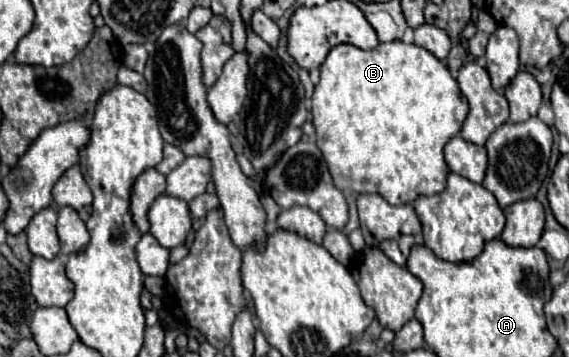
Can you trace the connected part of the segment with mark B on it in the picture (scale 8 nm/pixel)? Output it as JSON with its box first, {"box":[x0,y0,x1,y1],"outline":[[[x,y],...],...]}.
{"box":[311,40,469,204],"outline":[[[393,40],[393,42],[387,42],[387,44],[379,44],[377,48],[373,50],[361,50],[357,46],[351,46],[351,44],[339,44],[335,46],[329,54],[327,54],[327,60],[321,64],[321,80],[319,84],[315,86],[315,92],[313,92],[313,108],[311,108],[311,114],[313,114],[313,126],[315,126],[315,132],[317,132],[317,146],[319,150],[325,154],[325,162],[329,166],[329,172],[333,176],[333,182],[339,190],[355,190],[357,194],[379,194],[383,196],[389,204],[411,204],[417,196],[433,196],[433,194],[439,194],[445,190],[447,186],[447,174],[449,174],[449,168],[443,160],[443,146],[459,134],[465,118],[467,118],[467,112],[469,112],[469,104],[465,100],[465,96],[461,94],[455,78],[449,74],[447,66],[437,60],[431,52],[427,52],[425,48],[417,46],[417,44],[405,44],[401,40]]]}

